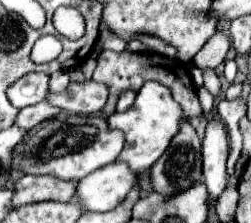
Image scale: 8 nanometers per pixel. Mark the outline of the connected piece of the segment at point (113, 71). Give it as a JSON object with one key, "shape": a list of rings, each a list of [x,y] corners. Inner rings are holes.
{"shape":[[[104,50],[104,52],[100,52],[100,56],[98,56],[98,66],[96,66],[96,70],[94,70],[92,80],[100,82],[100,84],[106,84],[108,90],[110,90],[110,98],[108,98],[106,106],[102,108],[102,112],[104,112],[106,116],[114,114],[118,96],[120,96],[124,90],[134,90],[134,92],[138,92],[138,90],[144,86],[144,82],[148,82],[148,80],[156,80],[156,82],[168,86],[168,88],[172,90],[174,100],[182,106],[182,110],[184,110],[184,114],[186,114],[188,118],[202,114],[198,96],[196,96],[196,92],[194,92],[196,88],[194,88],[192,76],[190,76],[190,68],[188,68],[186,64],[180,64],[180,60],[170,60],[170,58],[160,56],[160,54],[156,54],[156,52],[132,54],[132,52],[128,52],[128,50],[124,50],[124,52]]]}

